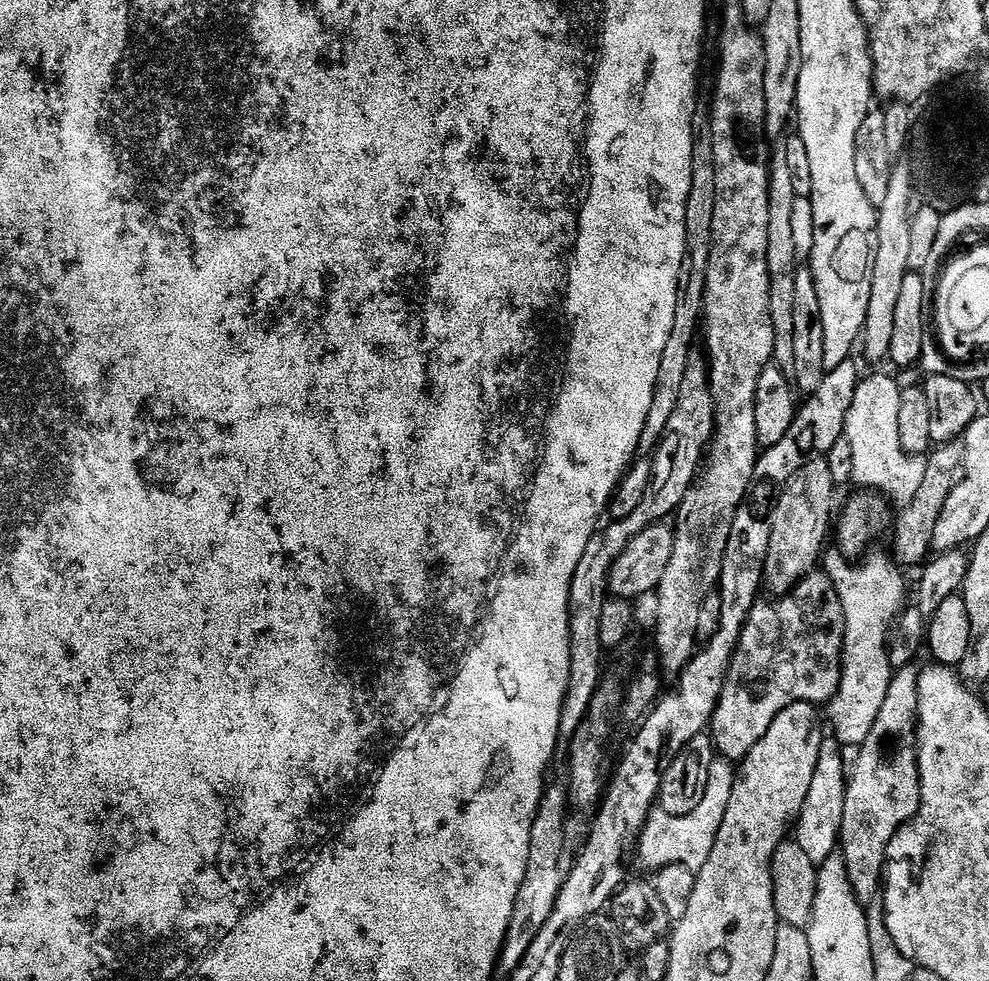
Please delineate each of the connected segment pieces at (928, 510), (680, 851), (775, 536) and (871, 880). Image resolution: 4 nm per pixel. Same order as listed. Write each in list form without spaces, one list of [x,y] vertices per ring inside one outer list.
[[[953,442],[933,447],[927,457],[927,462],[926,475],[922,478],[922,487],[919,488],[918,494],[914,494],[914,502],[910,502],[910,506],[899,509],[894,520],[894,527],[890,532],[890,537],[892,536],[890,552],[896,563],[901,566],[920,563],[923,565],[929,559],[928,552],[933,551],[934,529],[938,526],[938,517],[942,514],[942,506],[946,506],[946,498],[950,498],[964,467],[963,443]]]
[[[723,758],[712,761],[708,772],[708,789],[702,798],[698,810],[690,810],[685,816],[671,816],[665,812],[654,810],[638,837],[640,860],[651,870],[659,870],[671,864],[685,864],[688,868],[698,870],[706,866],[706,858],[710,858],[710,850],[718,838],[718,830],[730,806],[730,798],[738,776],[733,765]]]
[[[813,458],[804,464],[802,470],[798,470],[798,474],[790,481],[785,487],[784,491],[781,492],[779,500],[776,501],[776,507],[772,510],[772,529],[770,530],[770,550],[768,551],[768,557],[764,563],[764,584],[775,594],[787,594],[808,575],[809,572],[813,571],[821,563],[822,553],[825,551],[824,539],[829,539],[830,529],[834,524],[834,508],[832,512],[832,491],[834,491],[834,485],[830,478],[830,466],[828,465],[827,459],[824,458]]]
[[[915,667],[901,668],[893,675],[889,693],[878,712],[873,730],[863,745],[858,748],[860,757],[856,765],[851,765],[845,790],[845,813],[842,814],[842,824],[839,837],[838,852],[846,862],[846,874],[850,878],[850,886],[861,902],[871,902],[877,899],[876,892],[882,888],[882,877],[886,872],[888,847],[898,834],[903,824],[909,824],[920,809],[920,749],[916,742],[918,727],[918,682],[920,672]]]

